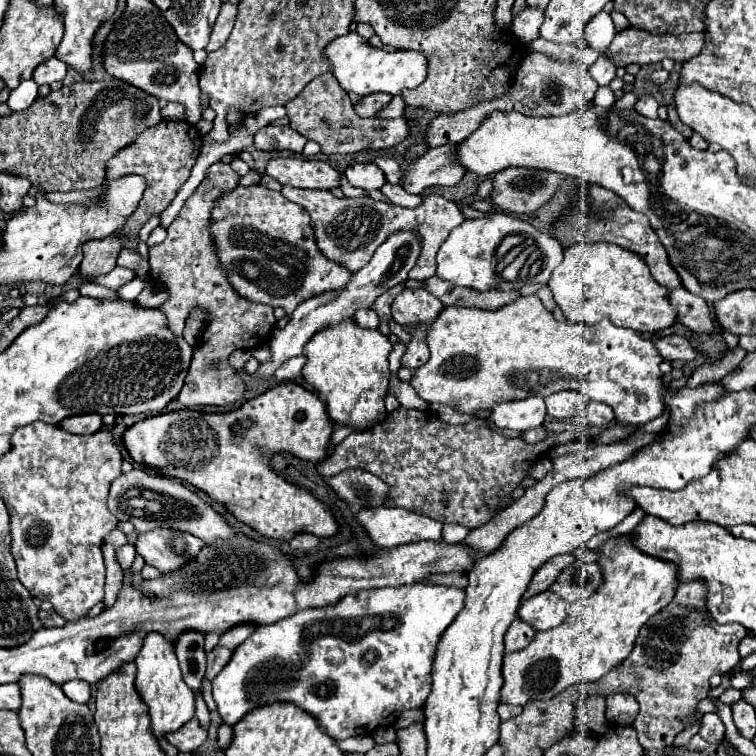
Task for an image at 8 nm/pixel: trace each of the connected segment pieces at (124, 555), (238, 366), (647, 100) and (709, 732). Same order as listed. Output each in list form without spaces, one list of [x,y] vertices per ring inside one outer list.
[[[131,544],[127,546],[121,546],[115,554],[121,570],[123,570],[123,588],[125,586],[131,586],[131,564],[133,564],[133,558],[135,558],[135,548]]]
[[[237,350],[229,356],[229,364],[235,368],[235,370],[243,370],[245,362],[251,358],[251,352],[249,350]]]
[[[651,94],[641,96],[641,98],[637,100],[637,104],[635,104],[635,110],[637,110],[639,114],[647,116],[647,118],[657,118],[657,108],[659,108],[659,104],[657,104],[657,100],[655,100]]]
[[[717,712],[703,714],[699,734],[701,734],[705,740],[709,740],[709,742],[721,742],[721,740],[725,738],[725,724],[721,722],[721,718],[719,718]]]

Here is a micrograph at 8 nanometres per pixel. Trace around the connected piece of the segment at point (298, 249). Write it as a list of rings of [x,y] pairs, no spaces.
[[[261,184],[247,188],[237,186],[237,190],[231,190],[229,194],[217,198],[217,206],[213,206],[211,210],[209,232],[219,264],[225,270],[229,284],[233,284],[233,290],[245,300],[269,304],[273,308],[281,306],[287,316],[291,316],[291,312],[307,298],[313,298],[321,292],[339,290],[349,284],[351,272],[325,258],[317,248],[317,240],[309,224],[309,212],[303,206],[289,202],[281,192],[273,192]]]

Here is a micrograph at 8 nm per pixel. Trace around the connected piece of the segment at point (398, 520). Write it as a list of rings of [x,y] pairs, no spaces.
[[[381,506],[377,510],[361,510],[355,514],[355,520],[383,550],[421,540],[443,542],[443,522],[403,508]]]

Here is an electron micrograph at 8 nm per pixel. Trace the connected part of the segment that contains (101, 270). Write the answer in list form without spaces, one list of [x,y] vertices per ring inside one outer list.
[[[115,236],[101,238],[101,240],[89,240],[83,246],[83,262],[79,266],[81,278],[95,278],[111,272],[115,268],[117,254],[121,250],[121,244]]]

